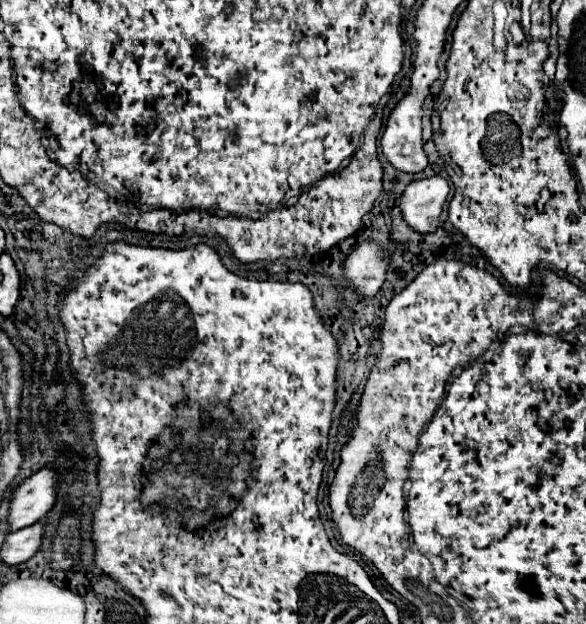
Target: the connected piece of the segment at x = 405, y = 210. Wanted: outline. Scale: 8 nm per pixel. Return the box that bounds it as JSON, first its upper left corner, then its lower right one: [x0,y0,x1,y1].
[399,175,449,235]

